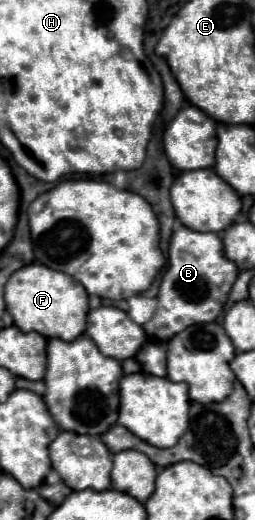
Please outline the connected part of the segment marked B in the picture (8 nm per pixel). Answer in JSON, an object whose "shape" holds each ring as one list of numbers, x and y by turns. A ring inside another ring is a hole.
{"shape":[[181,227,171,235,167,269,159,283,157,293,157,311,143,329,159,339,167,341,175,333,181,333,187,325,211,323,223,311,227,295,237,279,237,269,223,257,223,241,215,233,195,233,187,227]]}

